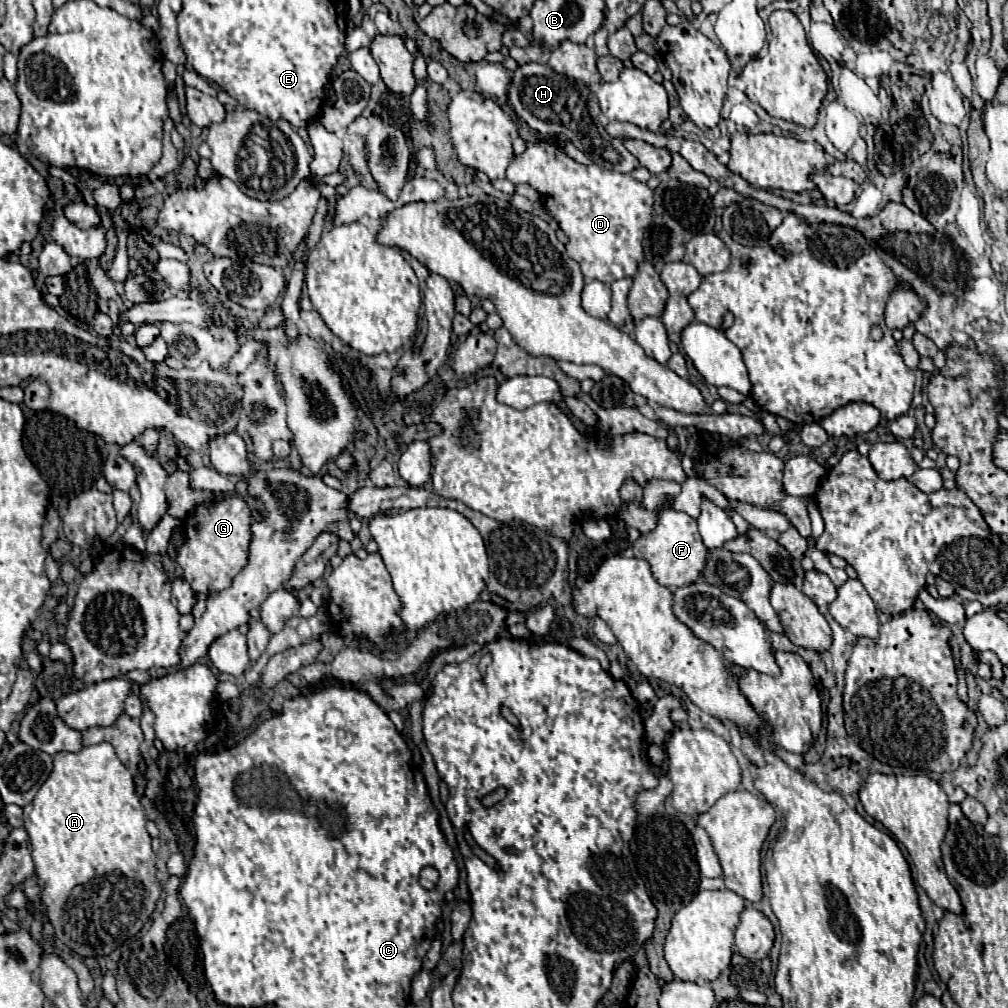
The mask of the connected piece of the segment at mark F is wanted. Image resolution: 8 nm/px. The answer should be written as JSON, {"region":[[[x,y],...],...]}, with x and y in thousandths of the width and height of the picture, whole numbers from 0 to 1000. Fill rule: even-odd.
{"region":[[[663,501],[657,503],[653,523],[649,527],[637,531],[629,539],[627,545],[629,545],[629,551],[633,555],[639,555],[645,559],[651,576],[655,580],[661,580],[667,584],[681,582],[681,580],[688,578],[694,572],[698,559],[700,559],[700,551],[702,551],[702,545],[696,539],[696,533],[694,533],[692,523],[690,523],[690,515],[681,511],[681,509],[667,507]]]}

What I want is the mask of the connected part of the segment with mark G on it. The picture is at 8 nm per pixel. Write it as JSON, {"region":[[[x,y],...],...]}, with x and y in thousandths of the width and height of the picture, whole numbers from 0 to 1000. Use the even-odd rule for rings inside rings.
{"region":[[[222,493],[204,501],[196,501],[192,505],[192,513],[196,519],[190,523],[190,537],[185,537],[179,543],[175,557],[183,566],[183,574],[194,588],[220,586],[228,582],[230,574],[246,557],[246,541],[250,535],[248,521],[252,513],[246,501],[236,493]]]}

